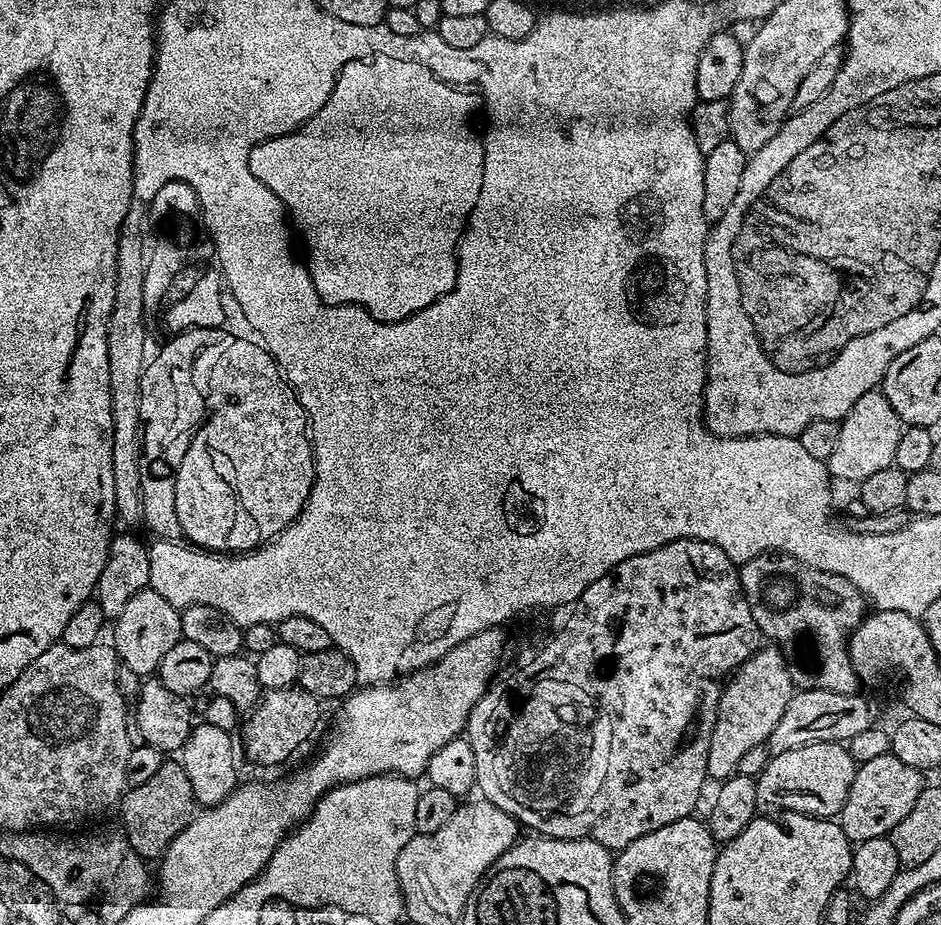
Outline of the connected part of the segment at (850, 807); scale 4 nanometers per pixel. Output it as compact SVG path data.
M889 754L882 758L873 758L856 769L850 794L846 794L846 802L838 817L840 829L853 845L866 842L870 838L888 836L894 826L898 826L898 822L902 822L902 818L910 814L910 809L924 787L925 773L914 766L906 766L906 762L901 762L897 756Z

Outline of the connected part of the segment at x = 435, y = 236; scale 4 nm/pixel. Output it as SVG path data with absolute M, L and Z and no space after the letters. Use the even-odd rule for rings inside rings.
M376 59L370 64L351 64L344 69L336 85L329 90L324 104L314 114L314 118L304 120L301 128L293 127L285 136L275 136L255 144L250 150L250 174L266 186L284 203L284 211L290 217L295 231L304 239L308 247L306 263L308 273L312 275L314 290L318 290L321 301L326 304L357 304L375 318L387 324L410 318L418 310L430 306L457 287L458 284L458 245L468 223L468 215L478 202L482 190L482 166L484 165L484 141L478 135L477 125L469 119L475 111L476 99L444 85L436 83L424 68L416 64L400 63L399 60Z

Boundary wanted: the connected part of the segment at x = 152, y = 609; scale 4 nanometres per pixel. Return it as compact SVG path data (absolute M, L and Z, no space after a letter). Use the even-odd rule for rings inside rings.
M151 586L142 589L126 606L122 606L120 615L115 617L116 629L110 637L116 655L121 663L130 667L136 675L148 678L159 669L162 658L182 639L180 634L181 609L175 608L162 594L158 594Z

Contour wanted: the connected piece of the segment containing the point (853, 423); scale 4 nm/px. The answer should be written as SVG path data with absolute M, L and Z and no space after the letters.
M873 390L862 394L858 402L840 421L838 442L834 446L834 454L826 462L828 474L833 481L853 480L859 482L870 478L878 470L886 470L894 465L894 450L898 446L898 438L902 431L902 422L898 414L894 414L894 406L886 402L883 391Z

